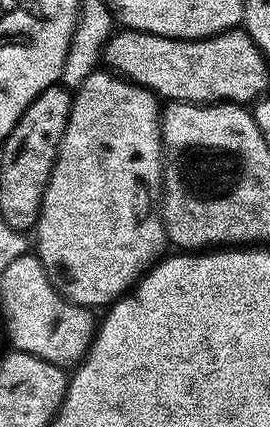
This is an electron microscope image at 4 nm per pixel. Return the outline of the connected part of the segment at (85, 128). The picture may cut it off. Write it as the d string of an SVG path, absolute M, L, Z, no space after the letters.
M97 69L85 82L75 87L72 95L72 107L70 116L66 124L66 132L60 141L60 147L56 153L56 163L52 169L50 180L46 184L44 199L40 205L40 218L36 221L34 235L36 234L35 253L38 255L40 263L44 266L44 271L52 279L53 286L76 306L87 306L89 308L107 307L116 301L117 298L129 293L132 287L140 280L140 275L153 265L161 257L160 249L166 246L166 235L164 223L158 213L157 203L152 203L152 189L159 187L162 182L162 155L164 149L160 143L160 115L162 113L161 103L152 91L139 86L136 82L129 82L120 77L115 72L107 69Z

